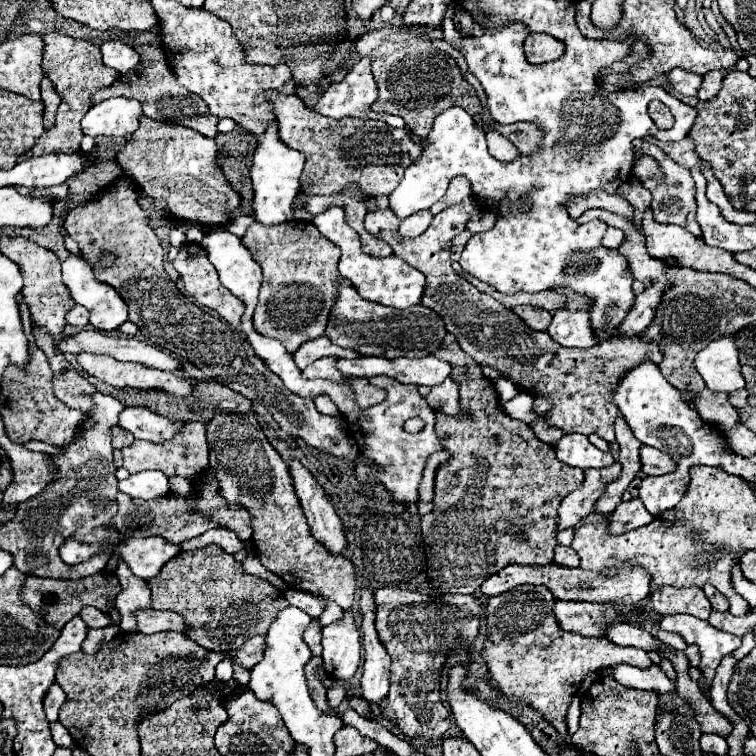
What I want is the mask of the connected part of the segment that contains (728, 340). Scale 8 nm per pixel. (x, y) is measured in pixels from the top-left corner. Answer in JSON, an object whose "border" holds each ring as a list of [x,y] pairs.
{"border":[[[732,336],[710,342],[702,352],[698,352],[694,366],[704,378],[706,388],[714,392],[730,393],[744,388],[738,348]]]}

